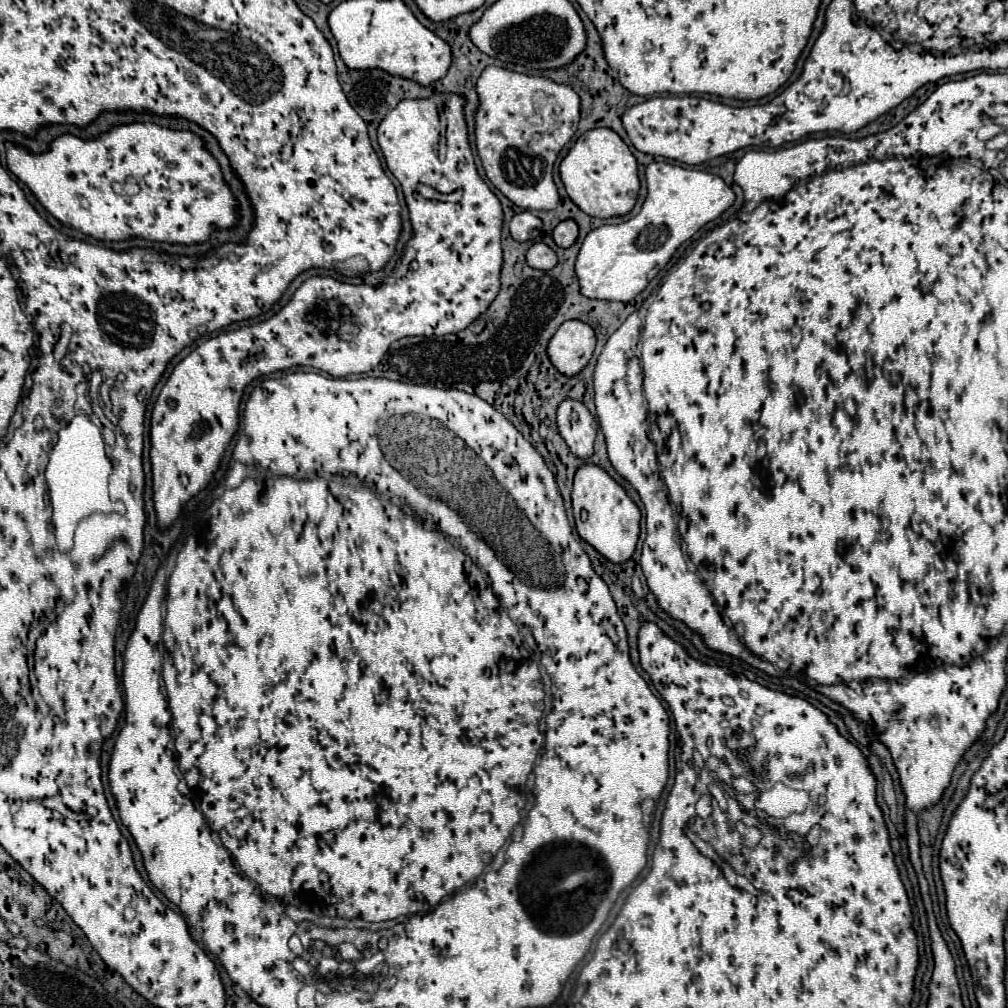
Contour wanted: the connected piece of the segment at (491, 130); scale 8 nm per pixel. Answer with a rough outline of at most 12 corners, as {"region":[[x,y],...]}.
{"region":[[488,66],[476,150],[524,210],[552,210],[580,96]]}

